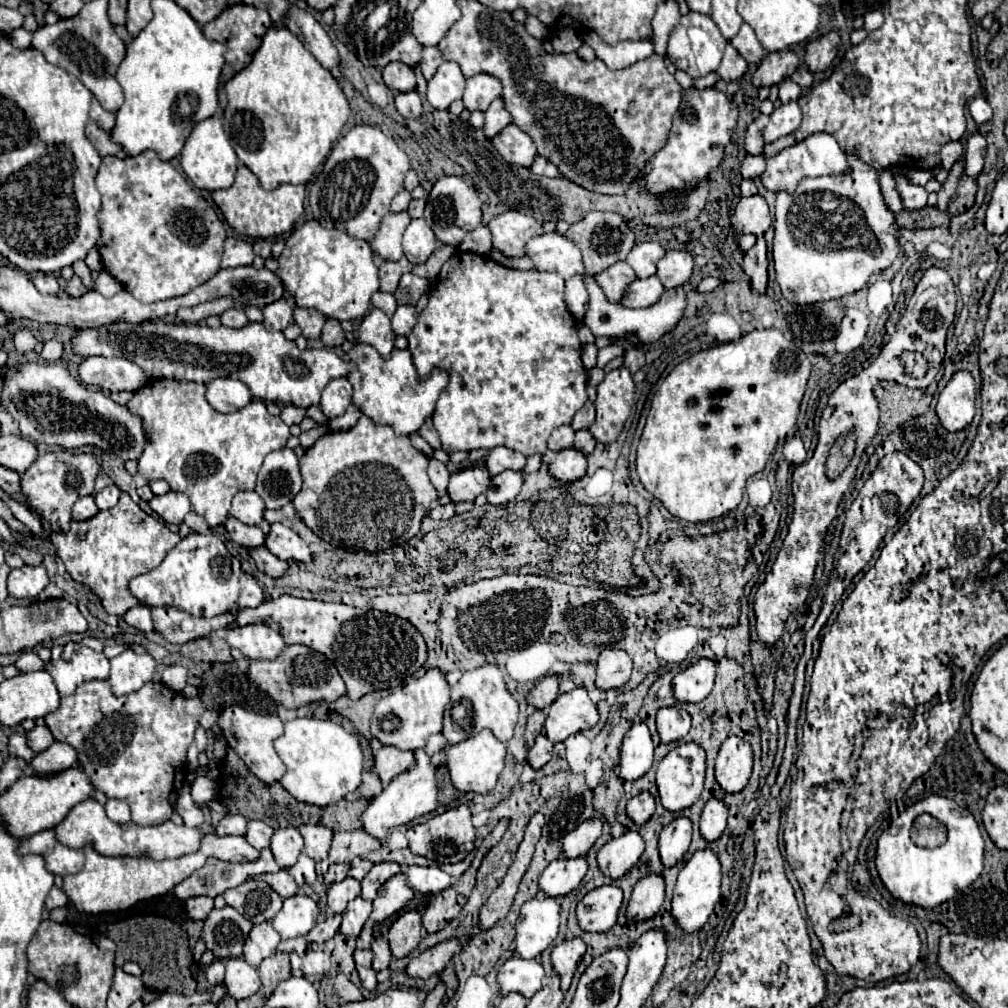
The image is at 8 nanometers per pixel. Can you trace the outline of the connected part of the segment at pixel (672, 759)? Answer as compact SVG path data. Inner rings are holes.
M682 742L674 750L670 750L666 758L658 764L658 772L656 772L656 784L664 808L678 812L692 806L700 798L700 792L704 788L704 774L706 774L706 754L700 744Z

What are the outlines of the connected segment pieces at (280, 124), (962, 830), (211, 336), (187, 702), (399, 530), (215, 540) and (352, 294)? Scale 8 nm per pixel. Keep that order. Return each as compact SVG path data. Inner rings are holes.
M272 26L256 50L252 62L226 82L228 106L224 110L224 132L228 134L238 160L258 176L264 190L280 184L306 184L318 166L328 158L332 144L340 136L348 116L348 100L336 78L322 68L322 64L302 46L302 42L288 30Z
M932 794L920 802L906 808L878 838L876 850L876 870L894 898L900 898L906 904L916 904L924 908L934 908L958 892L968 888L982 872L984 866L984 838L980 834L978 822L974 816L958 806L946 796ZM928 812L936 816L948 828L948 840L938 848L922 848L910 840L910 828L918 814Z
M164 320L154 322L142 322L142 324L128 324L128 322L116 322L110 326L100 328L88 328L78 330L76 338L72 338L74 352L82 358L88 356L122 356L132 362L136 362L150 380L156 378L176 378L176 380L192 380L192 382L208 382L212 378L234 378L242 380L254 398L260 398L264 402L280 402L280 404L294 404L300 408L316 406L320 400L320 392L324 386L334 380L346 376L354 364L344 362L334 352L322 348L322 350L298 350L294 342L286 340L282 332L268 332L262 324L250 322L244 328L208 328L206 324L172 324Z
M92 680L92 682L84 682L84 684L80 684L80 686L76 688L74 694L64 696L62 702L60 702L60 708L54 710L54 712L50 712L44 720L46 720L46 726L50 728L50 732L54 734L56 740L60 740L60 742L68 742L70 746L76 748L76 752L78 752L78 766L88 774L88 778L92 780L94 788L102 790L108 798L120 798L120 800L126 800L128 806L130 806L130 810L132 810L132 820L134 820L136 824L150 826L150 824L160 824L160 822L168 820L170 814L174 812L176 798L178 798L178 794L180 794L180 790L182 790L182 786L184 786L184 782L186 782L184 776L186 776L186 772L188 772L186 750L188 750L188 746L190 746L192 740L194 740L194 732L196 732L196 728L200 726L200 716L204 714L204 710L206 710L206 708L204 708L200 696L186 698L182 692L174 692L174 690L170 690L168 686L164 686L162 682L148 682L148 684L144 684L138 692L132 692L132 694L126 694L126 696L114 696L112 690L110 690L108 680Z
M366 416L346 432L328 432L316 440L300 458L300 472L304 484L294 498L294 508L316 536L346 550L378 552L408 542L418 534L430 504L438 500L438 492L428 478L428 458L418 452L408 438L396 436L388 426L376 426Z
M194 532L182 538L158 568L130 580L130 592L146 606L176 606L194 616L214 618L236 608L240 574L240 562L226 550L216 534Z
M306 220L292 232L278 264L278 274L296 306L316 308L326 318L336 318L340 322L364 318L370 310L372 294L380 288L378 268L368 242L348 236L344 230L324 230L316 220Z

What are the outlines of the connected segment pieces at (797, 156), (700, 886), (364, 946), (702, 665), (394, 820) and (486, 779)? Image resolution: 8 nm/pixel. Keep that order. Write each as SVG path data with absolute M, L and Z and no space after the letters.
M824 132L812 134L806 140L798 142L796 146L784 148L782 152L766 158L766 170L764 170L764 180L762 184L772 190L772 192L780 192L786 190L788 194L794 194L798 182L806 176L824 176L824 174L842 174L848 170L848 162L846 156L842 152L842 148L838 146L838 142Z
M710 848L698 850L692 854L692 858L686 862L686 866L678 874L678 882L674 888L672 898L672 916L686 932L700 930L708 916L714 912L714 906L720 902L720 880L722 880L722 864Z
M400 872L396 876L392 876L378 892L376 900L374 900L374 910L370 914L370 918L366 920L360 936L358 936L358 948L360 950L368 950L372 944L372 928L376 922L386 920L390 914L398 912L400 908L404 908L410 900L414 898L414 890L408 886L406 882L406 874Z
M702 658L674 676L672 680L674 696L680 702L700 702L712 692L714 676L716 676L714 662L710 658Z
M414 750L414 758L416 758L416 766L412 766L412 770L406 770L404 774L398 774L384 790L380 796L376 796L366 812L362 814L362 824L364 824L364 830L382 840L386 836L386 832L390 828L396 828L396 826L402 826L402 824L408 824L412 822L414 818L418 816L424 816L432 810L436 810L438 806L438 786L436 786L436 767L432 766L430 762L430 756L424 752L424 750Z
M482 730L480 734L448 746L446 756L448 756L448 770L454 788L460 792L476 792L476 794L488 794L496 788L496 782L504 770L504 754L506 754L506 744L500 742L490 730Z

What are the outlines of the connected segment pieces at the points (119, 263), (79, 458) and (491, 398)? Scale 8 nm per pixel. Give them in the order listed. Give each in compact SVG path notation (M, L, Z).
M146 150L138 156L128 156L124 160L116 156L102 158L96 186L102 196L102 236L96 250L102 256L104 268L140 302L158 302L176 296L184 296L196 286L208 282L212 274L220 270L220 250L224 250L226 230L222 220L216 216L214 208L198 196L186 178L170 164L156 156L156 152Z
M68 450L42 452L36 462L22 474L22 492L28 498L28 506L34 508L40 516L48 518L52 530L68 530L70 526L70 510L72 504L82 498L94 494L94 480L100 470L92 452L74 454Z
M454 252L452 258L442 266L440 274L438 274L438 286L436 292L430 296L428 306L424 308L424 312L418 318L418 324L414 326L412 334L408 336L408 350L412 352L414 358L414 366L418 370L420 378L426 378L432 368L444 368L450 374L450 384L442 390L438 402L436 402L436 410L432 416L432 422L440 434L442 440L442 450L446 452L460 452L460 450L476 450L476 448L486 448L492 450L496 446L506 446L512 450L522 452L524 456L532 456L532 454L546 454L546 442L552 434L554 428L564 426L564 424L572 424L572 416L576 414L576 410L580 410L586 402L588 402L588 394L586 394L586 384L588 384L588 376L584 376L584 366L580 360L582 354L582 344L578 340L578 330L576 330L576 320L574 316L568 312L566 304L564 304L564 278L560 278L560 274L556 272L538 272L538 270L514 270L514 268L506 268L496 264L494 260L474 254L474 252Z

